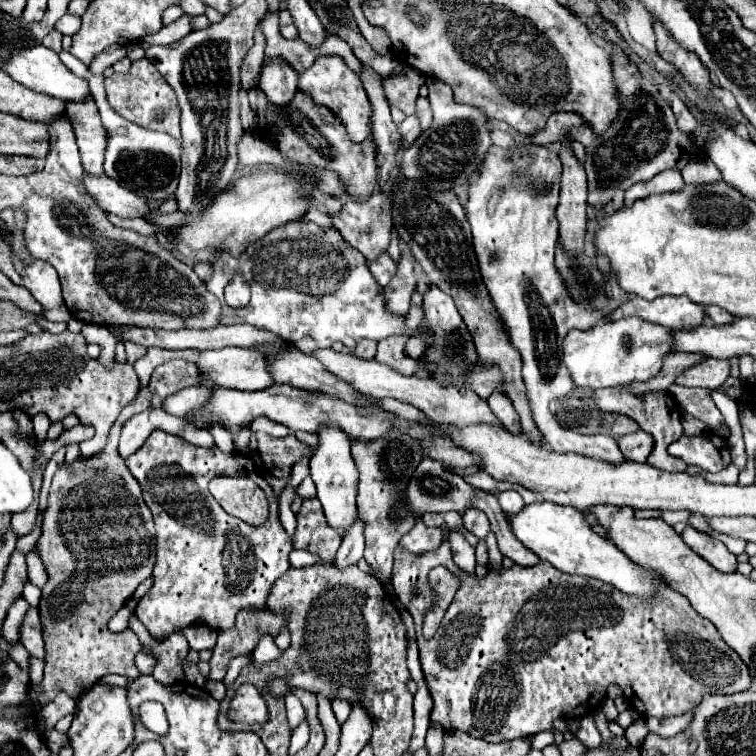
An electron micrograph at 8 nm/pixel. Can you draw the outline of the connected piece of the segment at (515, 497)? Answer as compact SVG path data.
M503 491L503 493L497 495L497 499L499 499L499 505L501 505L505 515L519 513L525 507L525 503L523 503L523 499L517 491Z

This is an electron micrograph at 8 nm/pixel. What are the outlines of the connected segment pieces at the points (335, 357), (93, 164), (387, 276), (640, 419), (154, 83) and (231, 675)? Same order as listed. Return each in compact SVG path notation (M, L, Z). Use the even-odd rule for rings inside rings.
M319 349L313 351L313 355L323 363L327 371L331 371L337 379L345 381L347 385L355 387L355 391L373 395L373 397L395 397L403 403L409 403L417 409L421 409L427 417L431 417L437 423L453 423L457 427L465 427L469 423L499 423L499 419L491 413L487 401L469 387L443 387L437 381L425 381L425 379L415 379L415 377L405 377L391 367L377 363L375 359L359 359L353 353L337 353L333 349Z
M93 99L87 103L67 103L67 115L75 119L73 131L77 137L83 169L89 175L103 175L103 153L105 153L105 129L99 119L99 111Z
M385 251L383 255L379 255L379 259L373 259L373 261L367 261L367 267L369 271L373 273L373 277L377 279L379 285L387 285L391 281L391 277L395 275L395 269L397 269L397 263L391 259L391 255Z
M607 387L607 389L599 389L593 395L597 407L601 411L611 411L611 413L623 413L631 419L635 419L639 423L639 427L647 433L653 435L655 445L653 451L647 459L647 463L655 469L665 469L665 471L685 471L685 463L681 459L675 459L673 455L667 453L667 447L679 439L683 435L683 427L681 427L681 411L675 403L675 399L671 399L671 395L667 395L667 391L657 391L657 393L643 393L643 395L633 395L623 391L621 387Z
M139 59L133 61L129 73L113 73L111 77L105 77L105 91L107 91L107 101L113 107L115 113L125 117L127 121L133 121L145 129L151 131L161 131L171 137L179 137L179 103L175 99L175 91L171 91L171 85L159 75L157 67L149 63L149 59Z
M237 655L237 657L233 657L231 661L229 661L229 665L227 665L227 675L225 675L225 679L223 679L223 683L225 683L225 687L229 687L235 679L237 679L237 675L239 675L239 671L241 671L241 667L247 663L247 655Z

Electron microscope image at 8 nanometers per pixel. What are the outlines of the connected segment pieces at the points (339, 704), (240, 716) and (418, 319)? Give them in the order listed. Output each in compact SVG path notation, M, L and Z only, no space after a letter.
M335 699L335 701L331 701L331 703L333 703L333 711L335 711L337 721L339 721L339 723L345 723L345 719L349 717L351 705L349 705L347 701L343 701L343 699Z
M241 685L231 701L229 717L243 723L263 723L267 721L267 707L261 701L261 691L253 685Z
M411 305L409 313L405 315L407 329L417 329L417 325L421 325L423 319L425 319L425 315L423 315L423 307L419 307L419 305Z

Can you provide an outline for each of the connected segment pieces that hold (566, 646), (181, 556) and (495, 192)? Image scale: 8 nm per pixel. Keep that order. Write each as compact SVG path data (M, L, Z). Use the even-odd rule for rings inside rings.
M447 541L439 549L423 555L397 547L393 587L415 621L421 667L435 701L431 719L447 731L463 729L473 735L477 711L479 731L475 727L475 737L499 737L499 741L509 741L535 735L539 731L553 731L555 741L561 743L563 733L557 731L553 723L563 717L583 717L591 713L595 703L597 707L601 705L611 683L623 689L625 699L633 701L633 707L637 707L645 719L683 715L691 711L705 693L729 695L751 687L749 667L721 639L715 625L697 615L685 595L671 589L663 589L655 599L643 601L623 595L615 587L607 587L607 583L599 583L597 579L563 575L563 571L555 571L551 563L543 561L533 567L513 565L511 569L501 569L497 573L489 571L487 577L479 581L475 575L469 577L455 567ZM437 565L459 575L461 585L439 631L427 641L421 635L423 613L433 601L427 585L427 573Z
M153 431L143 447L125 459L143 489L143 499L153 513L157 529L155 583L135 609L135 615L153 637L169 637L173 631L193 625L199 617L215 631L235 627L235 615L243 607L265 607L271 585L291 567L289 553L293 543L279 523L277 497L251 461L249 455L197 447L165 431ZM241 461L249 461L247 477L253 477L269 499L269 519L257 527L225 513L207 491L211 477L231 475L231 467L243 471Z
M519 143L515 149L501 149L493 145L483 159L479 181L471 183L469 187L469 201L467 201L465 211L471 223L471 231L473 231L473 247L475 247L483 281L487 283L491 299L503 317L511 343L521 351L523 379L527 385L531 411L533 411L537 427L547 439L547 445L557 453L577 453L577 455L587 455L591 459L607 459L607 463L627 463L625 455L621 455L619 445L613 437L573 435L571 431L565 431L563 427L559 427L559 423L549 413L549 401L567 395L575 387L561 357L563 337L571 329L593 327L599 319L605 319L615 310L614 300L610 296L608 296L610 306L599 311L585 309L583 303L575 303L575 299L571 301L571 295L565 287L563 277L559 277L559 271L555 271L555 247L557 247L555 209L559 203L559 179L561 179L561 161L551 147Z

